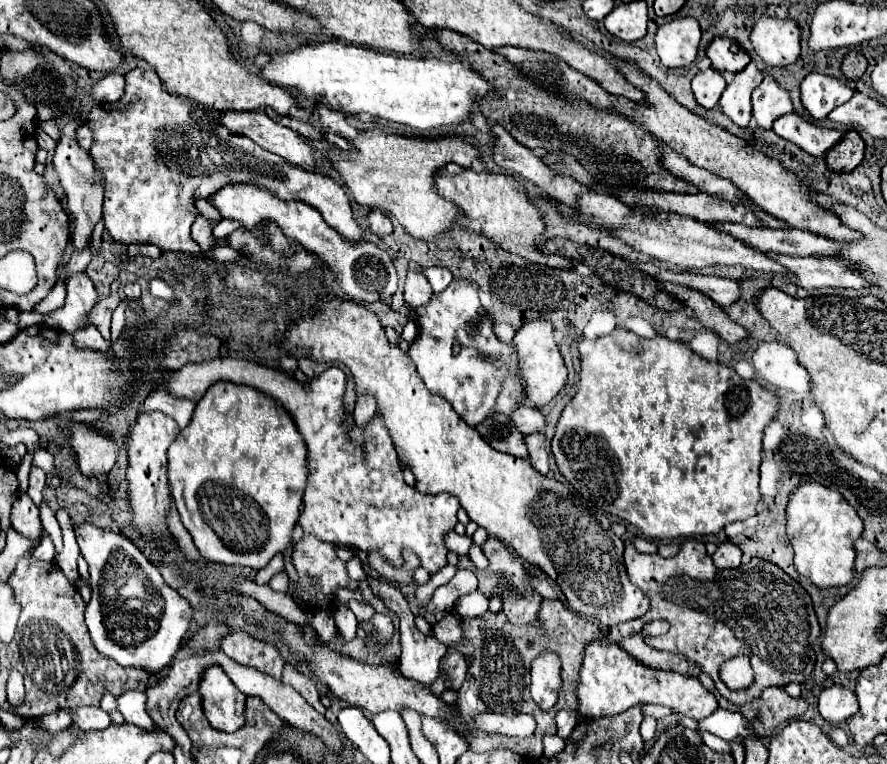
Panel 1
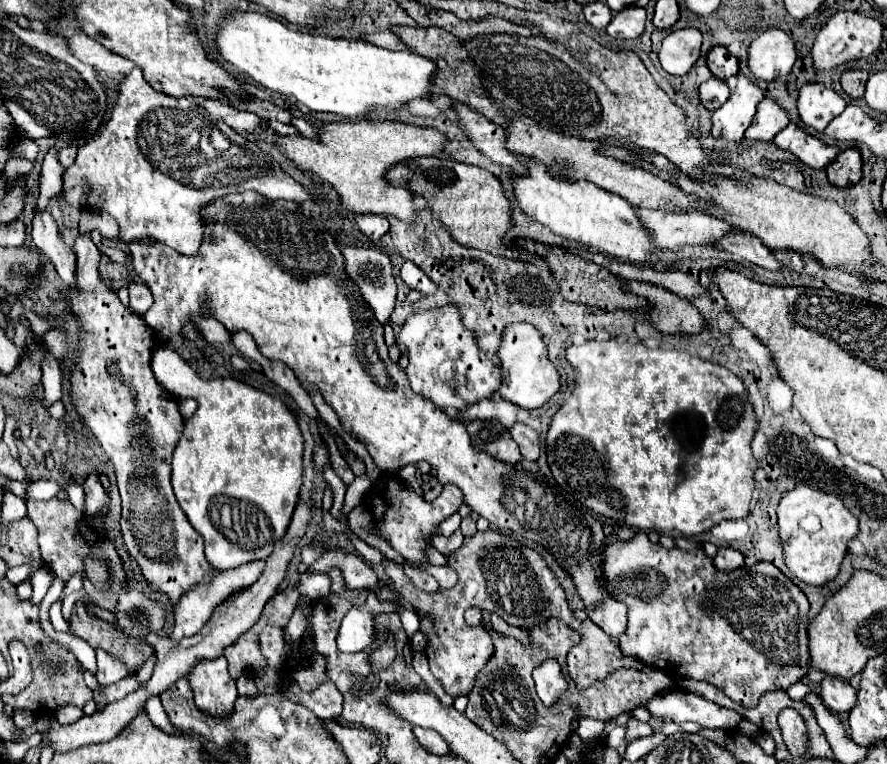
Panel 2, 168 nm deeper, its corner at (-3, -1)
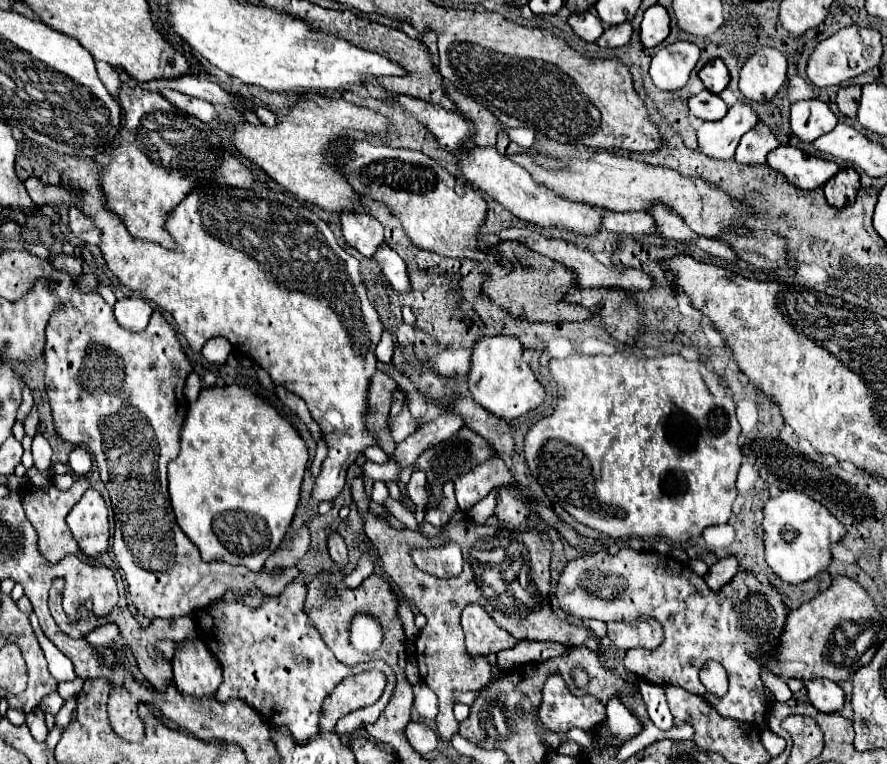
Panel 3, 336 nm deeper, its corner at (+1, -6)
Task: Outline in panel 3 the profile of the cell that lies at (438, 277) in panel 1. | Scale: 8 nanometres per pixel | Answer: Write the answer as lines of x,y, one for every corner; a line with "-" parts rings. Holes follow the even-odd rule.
379,246
379,250
375,252
375,260
379,262
383,276
389,280
389,284
397,292
409,292
411,290
405,262
389,246

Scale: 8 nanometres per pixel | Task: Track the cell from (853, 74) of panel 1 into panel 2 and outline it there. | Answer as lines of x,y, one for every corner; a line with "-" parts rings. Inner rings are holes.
849,69
841,75
841,87
843,91
853,97
853,99
861,99
865,93
865,83
869,79
867,71
859,71
859,69

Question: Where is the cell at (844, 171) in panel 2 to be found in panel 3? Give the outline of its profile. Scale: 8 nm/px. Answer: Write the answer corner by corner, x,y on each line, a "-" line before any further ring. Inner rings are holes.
853,168
839,170
829,182
825,182
825,198
831,206
847,206
855,200
855,194
859,190
859,174

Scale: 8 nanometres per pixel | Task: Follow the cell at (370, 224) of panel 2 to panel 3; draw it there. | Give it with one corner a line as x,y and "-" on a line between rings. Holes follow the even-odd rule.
341,214
343,236
351,248
371,258
383,242
383,226
371,214

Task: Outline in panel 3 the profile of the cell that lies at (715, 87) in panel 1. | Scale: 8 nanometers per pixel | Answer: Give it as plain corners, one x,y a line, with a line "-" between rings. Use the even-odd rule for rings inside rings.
703,90
689,98
689,110
701,120
719,120
727,114
727,104
717,94

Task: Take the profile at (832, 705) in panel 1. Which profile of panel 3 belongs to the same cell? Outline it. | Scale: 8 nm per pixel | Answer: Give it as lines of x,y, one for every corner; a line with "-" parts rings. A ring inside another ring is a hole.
819,678
819,680
807,680
805,686
807,686
809,702
819,712
831,714
831,712
839,712
843,708
843,704
845,704
845,692
835,682

